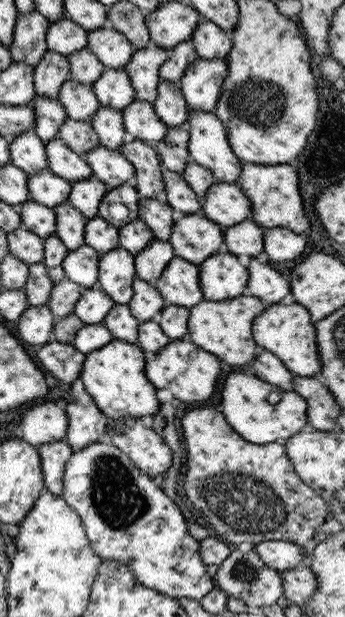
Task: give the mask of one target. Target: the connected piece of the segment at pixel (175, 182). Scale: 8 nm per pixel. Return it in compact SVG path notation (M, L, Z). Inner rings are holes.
M161 168L161 179L163 179L165 202L177 215L199 213L201 202L180 174Z

